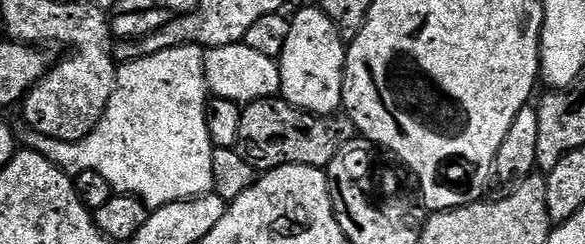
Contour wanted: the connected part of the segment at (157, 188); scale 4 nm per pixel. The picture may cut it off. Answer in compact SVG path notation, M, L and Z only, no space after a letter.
M191 45L164 49L142 59L123 62L118 67L118 80L112 97L96 129L92 129L92 133L79 143L57 144L58 166L71 177L79 171L100 173L117 194L133 195L150 209L172 205L181 199L193 199L196 195L211 194L214 190L212 163L215 146L206 124L208 88L203 58L203 48Z

